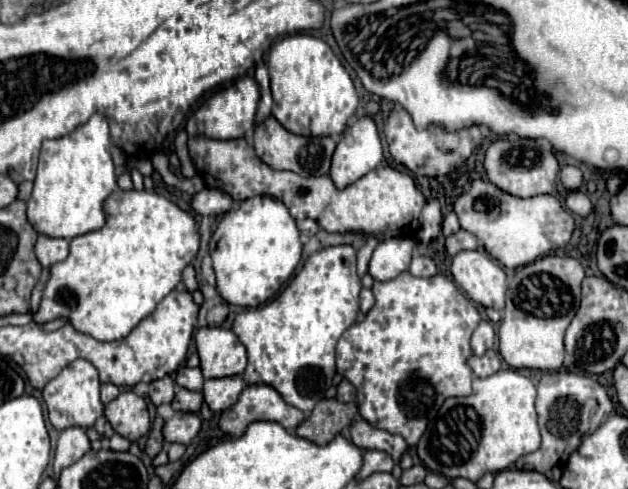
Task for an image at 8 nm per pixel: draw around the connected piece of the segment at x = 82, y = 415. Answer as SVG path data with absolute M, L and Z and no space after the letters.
M75 360L69 366L61 370L57 378L53 378L43 388L43 400L47 404L49 422L57 430L65 430L69 426L81 426L81 428L93 428L95 420L103 414L103 402L99 398L99 372L97 368L87 360Z

